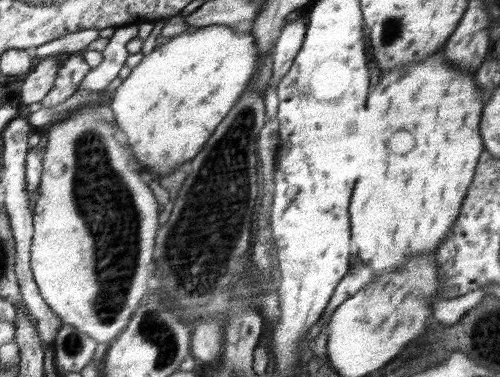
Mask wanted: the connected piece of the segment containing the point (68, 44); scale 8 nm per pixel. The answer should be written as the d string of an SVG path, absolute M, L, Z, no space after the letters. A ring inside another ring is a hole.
M82 29L75 33L67 33L63 37L58 37L53 41L49 41L49 43L39 45L39 47L30 47L26 50L33 59L39 61L39 59L43 60L55 54L69 55L75 53L75 51L85 49L97 38L99 38L98 29Z

